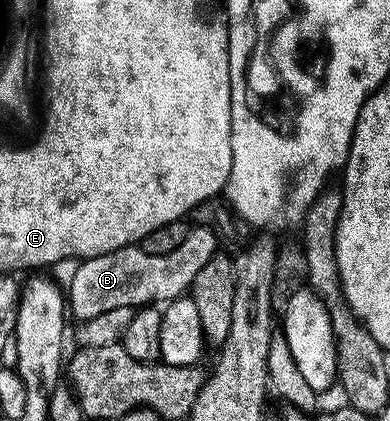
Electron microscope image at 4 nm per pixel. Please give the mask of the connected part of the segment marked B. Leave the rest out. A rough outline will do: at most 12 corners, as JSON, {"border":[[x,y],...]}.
{"border":[[190,227],[179,250],[139,246],[78,263],[67,308],[107,310],[168,302],[218,255],[216,232]]}

